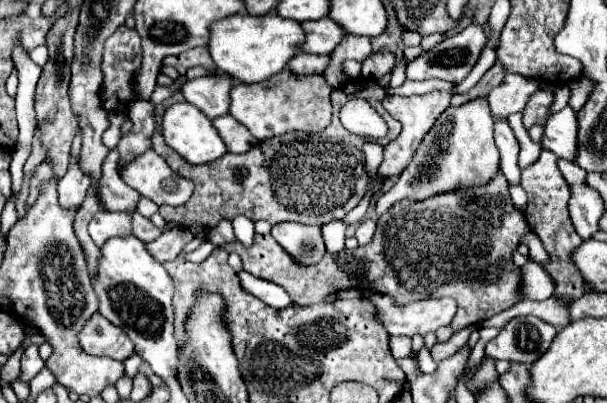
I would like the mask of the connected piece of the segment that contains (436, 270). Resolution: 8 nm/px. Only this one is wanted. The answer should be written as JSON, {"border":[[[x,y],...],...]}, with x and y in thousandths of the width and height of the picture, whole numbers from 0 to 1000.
{"border":[[[819,437],[809,457],[710,486],[690,506],[654,501],[624,536],[618,586],[608,605],[585,620],[565,615],[552,630],[535,625],[532,645],[519,660],[489,655],[446,581],[420,581],[410,615],[394,596],[367,615],[390,625],[407,675],[460,705],[496,759],[519,754],[542,730],[575,715],[638,730],[657,759],[697,739],[743,734],[759,759],[741,804],[750,826],[852,749],[848,705],[855,705],[855,665],[845,655],[842,630],[852,620],[855,591],[871,571],[871,556],[848,521],[832,457],[832,437]]]}

